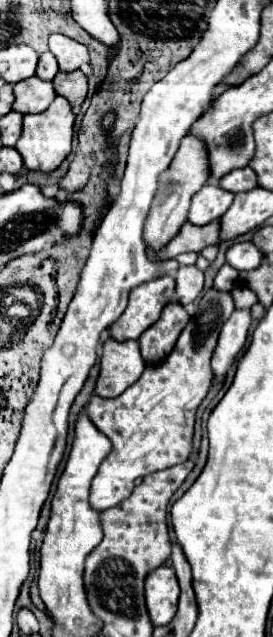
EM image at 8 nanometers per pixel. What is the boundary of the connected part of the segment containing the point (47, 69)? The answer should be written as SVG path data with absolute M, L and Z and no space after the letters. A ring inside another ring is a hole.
M43 53L41 57L39 57L39 65L37 65L37 77L39 79L43 79L43 81L51 81L55 75L57 75L57 71L59 71L59 67L57 67L57 59L55 59L55 55L53 53Z

